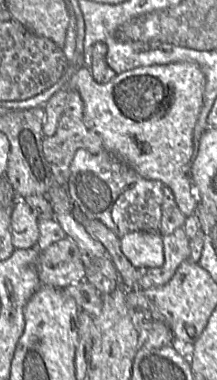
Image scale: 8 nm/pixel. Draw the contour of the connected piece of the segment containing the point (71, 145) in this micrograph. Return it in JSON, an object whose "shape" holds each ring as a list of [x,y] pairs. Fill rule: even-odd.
{"shape":[[[68,92],[66,107],[53,136],[42,141],[43,153],[58,184],[65,184],[70,165],[77,150],[100,153],[104,149],[101,137],[87,128],[83,121],[83,102],[80,94]]]}

